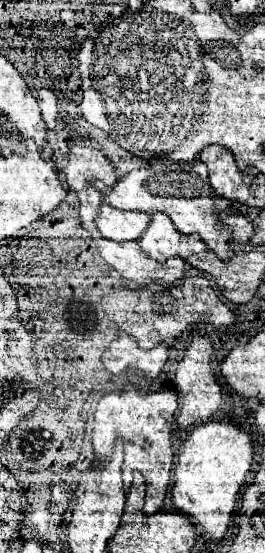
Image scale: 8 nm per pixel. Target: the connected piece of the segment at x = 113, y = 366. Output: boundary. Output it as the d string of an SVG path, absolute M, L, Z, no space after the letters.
M131 335L119 337L103 355L103 363L111 373L127 373L127 371L143 371L147 377L157 377L165 365L165 353L171 347L161 343L151 351L143 351Z

